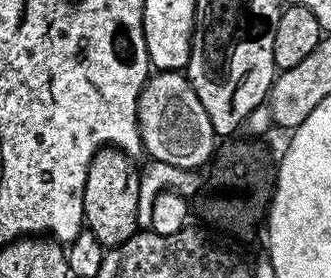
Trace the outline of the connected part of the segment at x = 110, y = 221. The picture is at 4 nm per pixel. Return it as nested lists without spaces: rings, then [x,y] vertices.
[[[109,146],[102,147],[90,161],[84,190],[84,222],[86,229],[94,233],[94,237],[98,237],[98,241],[105,249],[122,245],[138,230],[138,205],[142,201],[142,195],[140,195],[140,171],[136,168],[136,162],[133,156],[121,151],[119,147]]]

